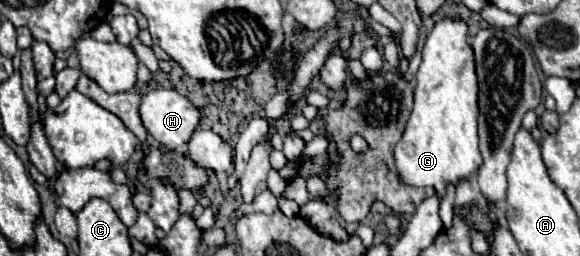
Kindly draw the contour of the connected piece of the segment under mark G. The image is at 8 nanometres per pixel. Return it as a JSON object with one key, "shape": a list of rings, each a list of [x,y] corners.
{"shape":[[[442,18],[434,24],[432,32],[426,36],[422,48],[422,64],[416,74],[414,88],[414,110],[406,124],[404,136],[396,146],[396,168],[402,180],[410,186],[434,186],[436,194],[444,196],[444,182],[458,182],[460,178],[470,178],[480,168],[478,150],[478,80],[474,68],[474,52],[468,40],[468,26],[460,18]]]}

